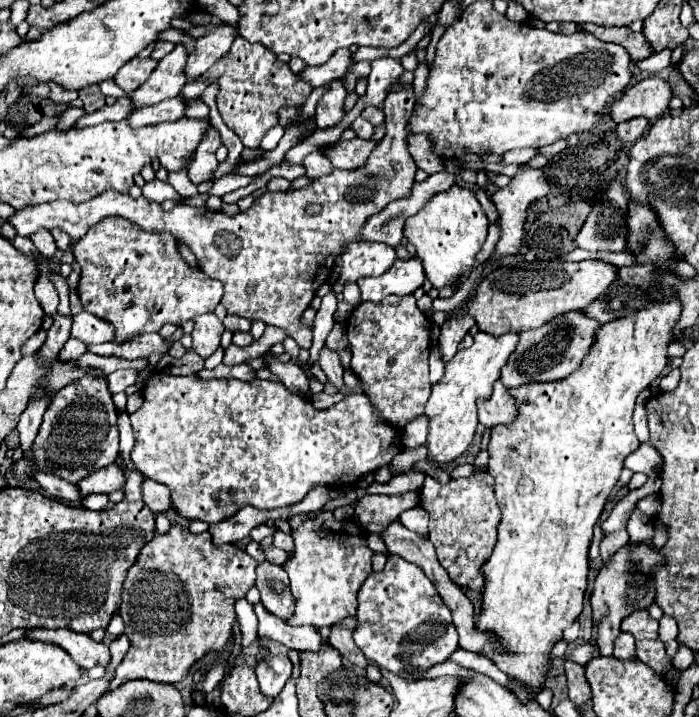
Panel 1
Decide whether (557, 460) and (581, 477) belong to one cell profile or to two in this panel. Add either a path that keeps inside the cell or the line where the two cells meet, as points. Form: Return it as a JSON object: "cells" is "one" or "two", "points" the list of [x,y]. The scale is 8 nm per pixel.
{"cells":"one","points":[[569,469]]}

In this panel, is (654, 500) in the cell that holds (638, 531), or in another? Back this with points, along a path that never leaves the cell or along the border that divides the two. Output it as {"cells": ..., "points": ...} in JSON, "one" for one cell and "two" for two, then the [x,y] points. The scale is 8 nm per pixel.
{"cells":"two","points":[[637,506],[642,512],[646,513],[648,516],[650,516],[650,518],[654,520]]}

